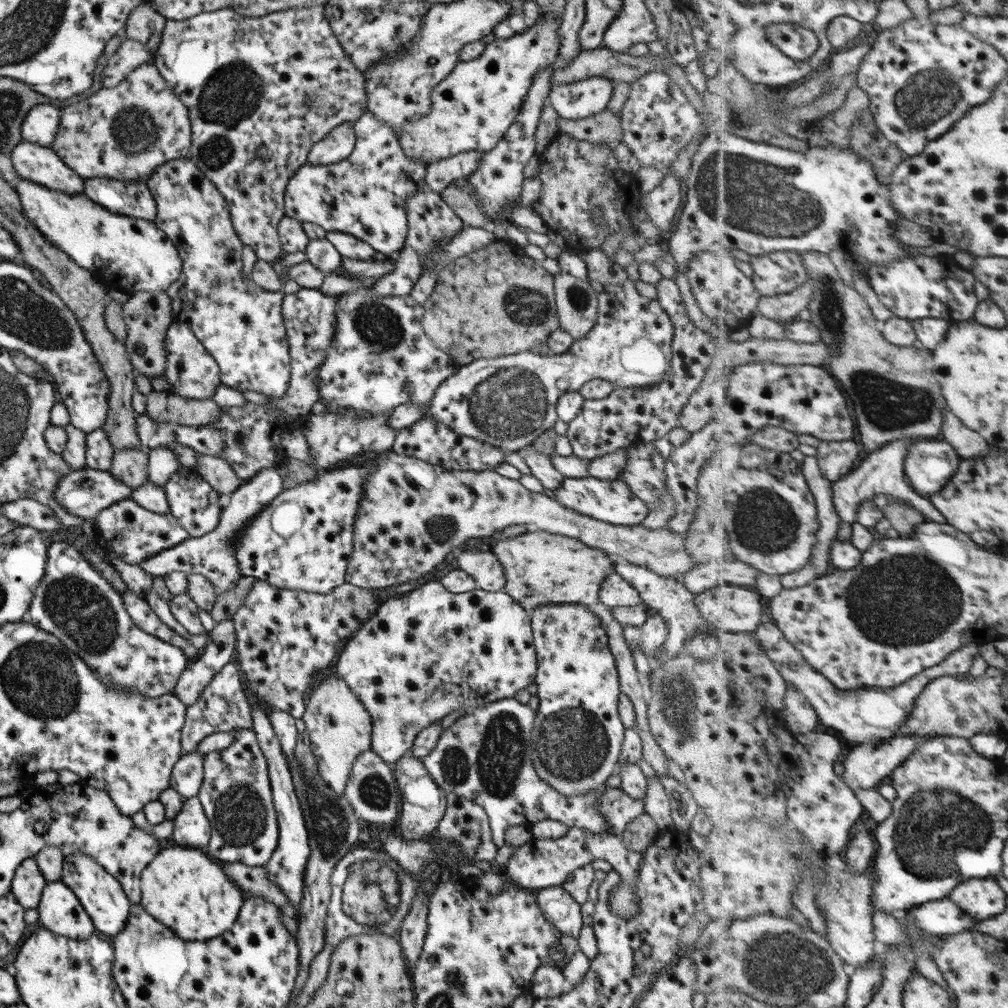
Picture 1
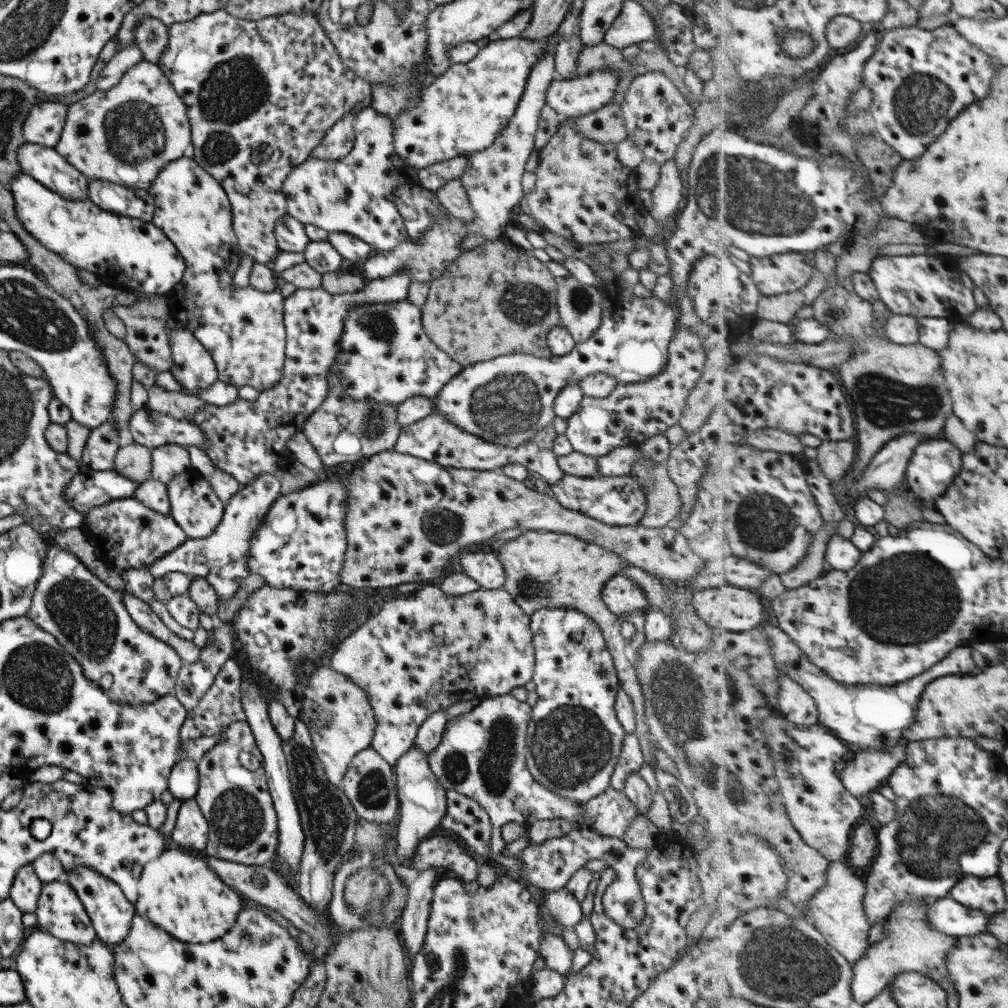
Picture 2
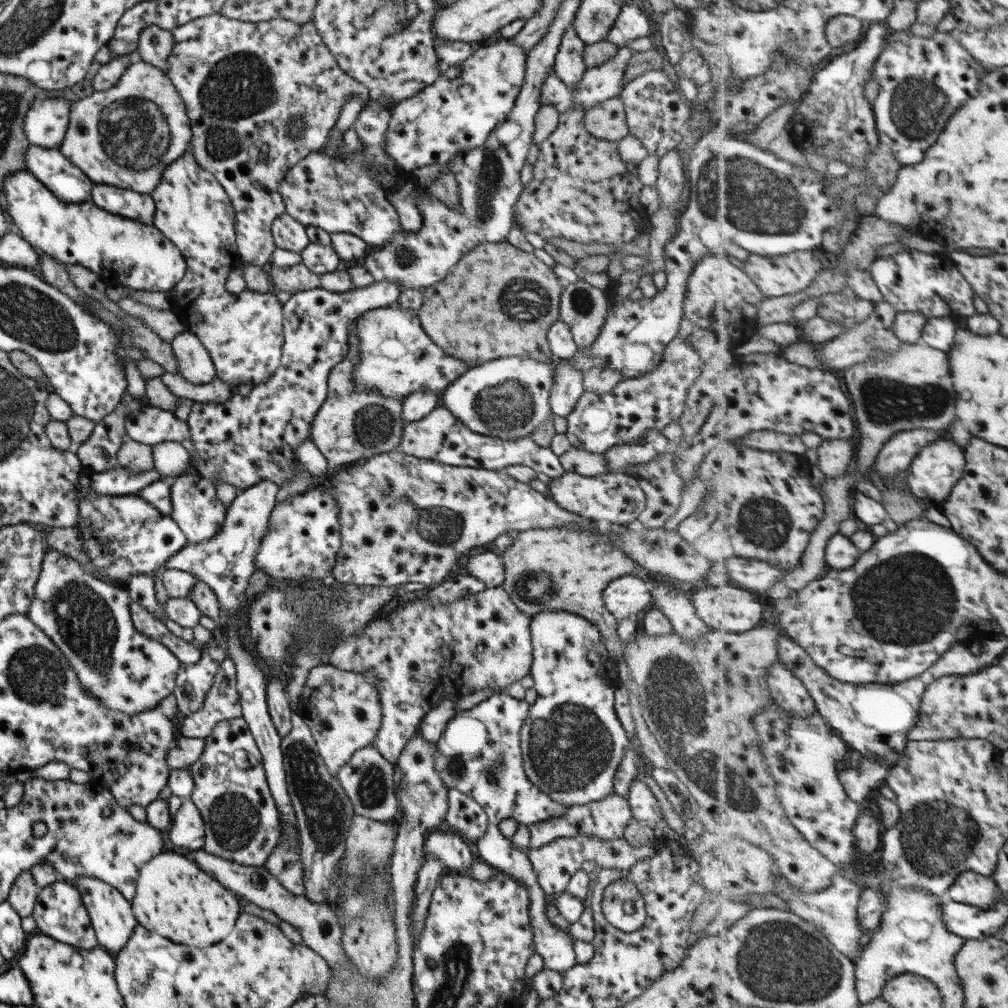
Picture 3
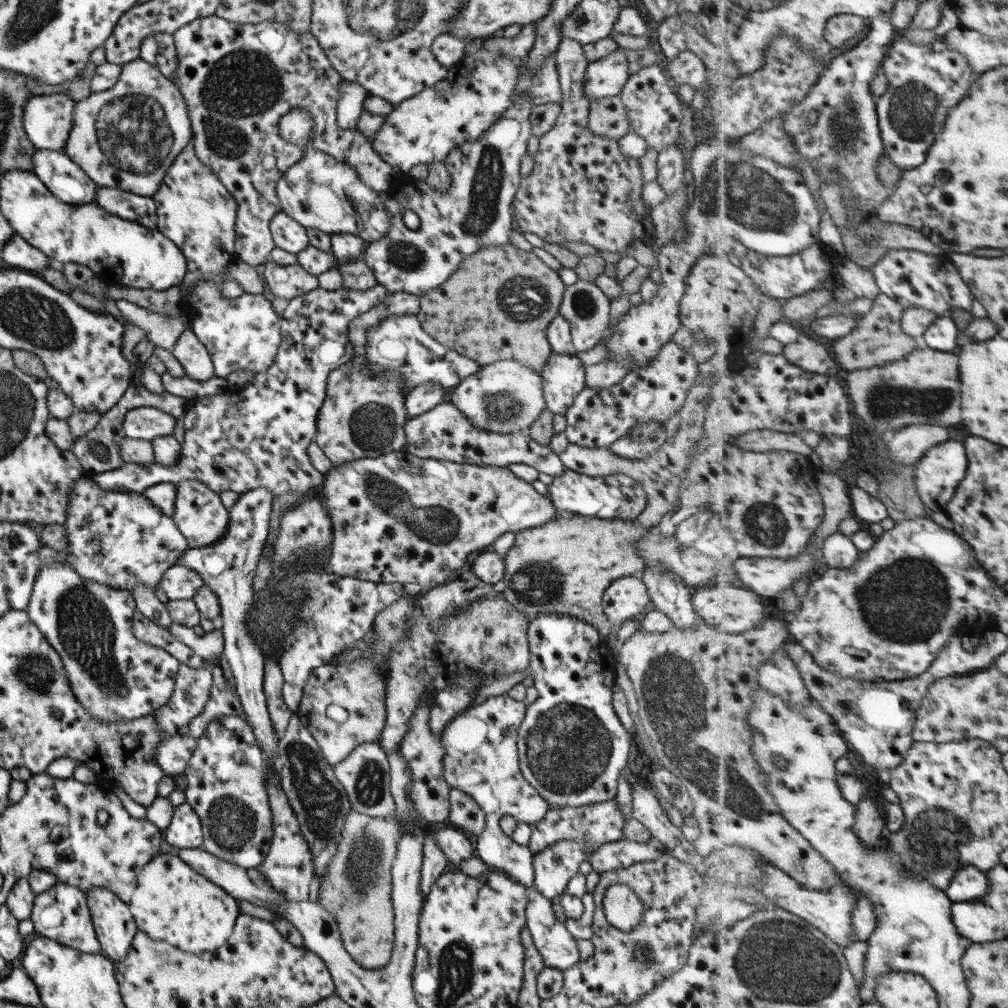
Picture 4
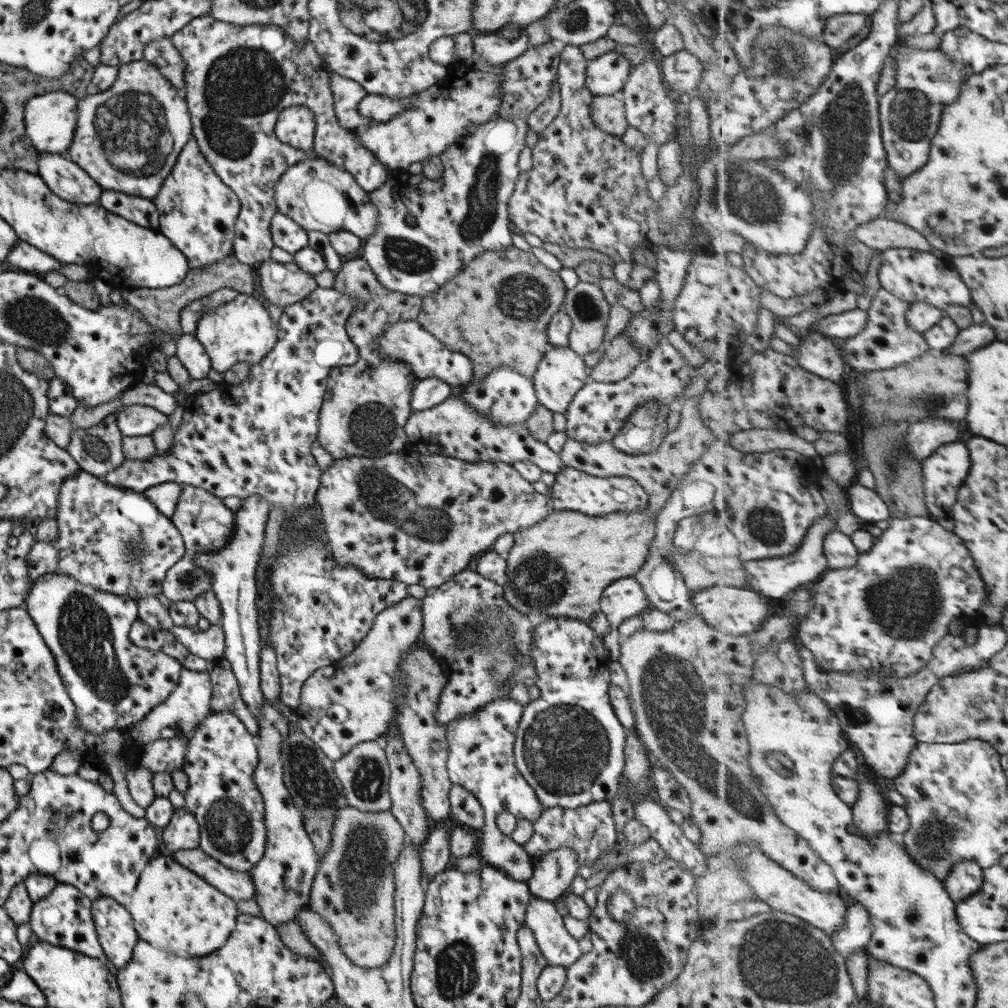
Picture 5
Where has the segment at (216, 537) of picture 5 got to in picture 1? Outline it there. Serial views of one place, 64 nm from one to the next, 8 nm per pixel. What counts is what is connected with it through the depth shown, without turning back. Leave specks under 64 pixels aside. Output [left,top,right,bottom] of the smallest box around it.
[161,467,221,537]

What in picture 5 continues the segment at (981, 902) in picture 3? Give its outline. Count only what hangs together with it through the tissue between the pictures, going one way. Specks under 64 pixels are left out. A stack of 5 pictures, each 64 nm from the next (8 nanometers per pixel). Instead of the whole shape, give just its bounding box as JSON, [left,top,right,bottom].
[946,860,984,903]

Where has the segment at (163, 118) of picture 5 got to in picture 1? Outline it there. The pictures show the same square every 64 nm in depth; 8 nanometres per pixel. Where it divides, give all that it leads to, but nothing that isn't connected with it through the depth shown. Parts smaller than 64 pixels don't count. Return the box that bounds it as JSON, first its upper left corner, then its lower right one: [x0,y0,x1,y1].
[49,64,191,182]

